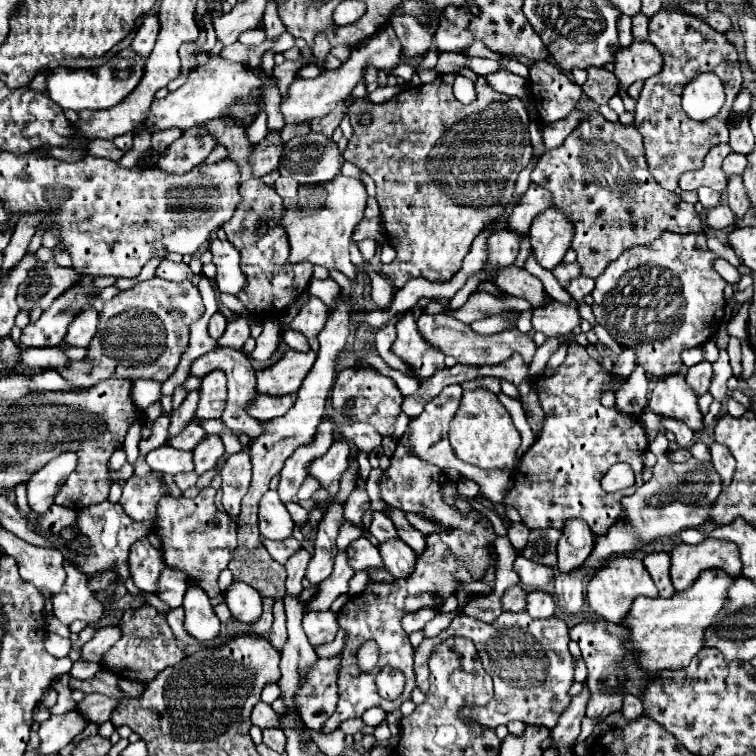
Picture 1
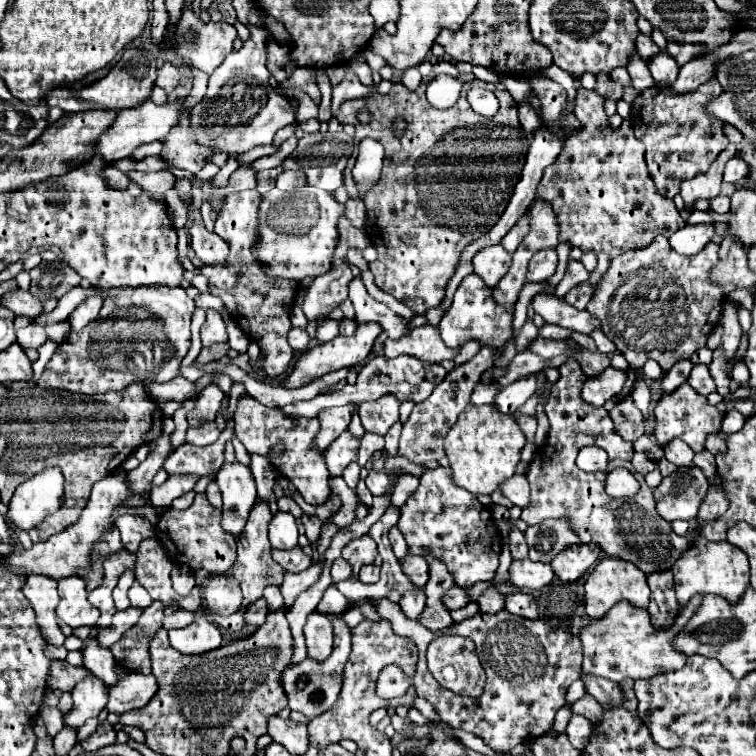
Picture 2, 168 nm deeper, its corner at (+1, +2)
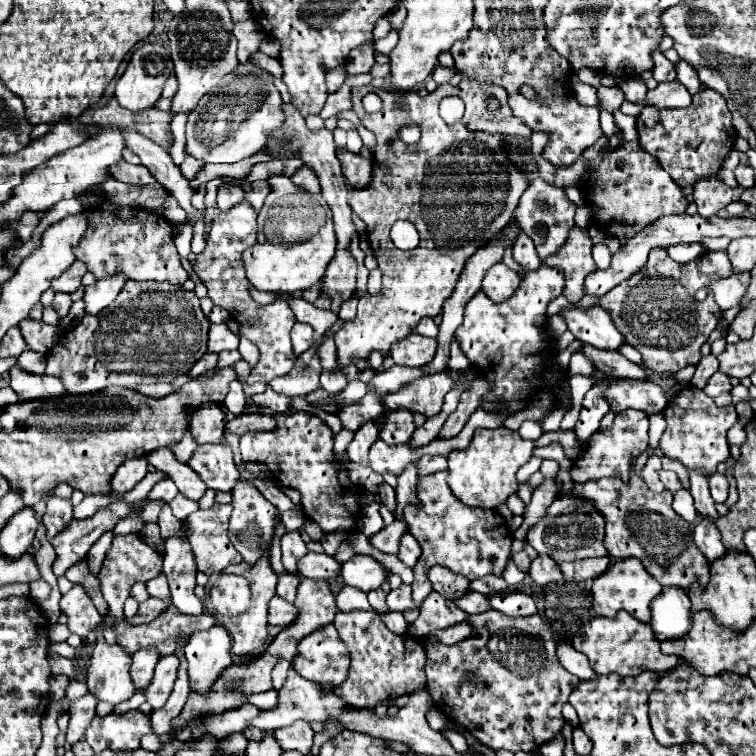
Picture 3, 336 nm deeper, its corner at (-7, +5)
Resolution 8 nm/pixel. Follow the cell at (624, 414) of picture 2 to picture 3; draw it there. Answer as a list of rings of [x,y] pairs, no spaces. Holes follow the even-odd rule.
[[[627,409],[623,413],[617,413],[613,425],[605,431],[599,431],[597,437],[589,439],[589,449],[583,453],[583,457],[577,459],[575,467],[571,469],[571,479],[577,483],[585,483],[589,479],[601,479],[601,477],[621,477],[623,481],[629,481],[629,467],[631,457],[639,455],[649,445],[649,421],[647,413],[639,413],[635,409]]]

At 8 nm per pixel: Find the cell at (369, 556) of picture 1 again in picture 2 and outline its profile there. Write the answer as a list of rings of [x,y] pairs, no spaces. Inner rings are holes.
[[[373,564],[363,566],[361,572],[359,572],[359,580],[365,582],[365,584],[373,584],[373,582],[377,582],[377,580],[379,580],[379,566],[373,566]]]

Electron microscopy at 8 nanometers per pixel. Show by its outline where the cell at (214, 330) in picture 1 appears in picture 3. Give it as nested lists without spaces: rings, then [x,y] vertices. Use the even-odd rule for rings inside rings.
[[[211,323],[207,351],[219,353],[223,349],[237,349],[237,345],[239,345],[239,337],[235,333],[231,333],[225,323]]]

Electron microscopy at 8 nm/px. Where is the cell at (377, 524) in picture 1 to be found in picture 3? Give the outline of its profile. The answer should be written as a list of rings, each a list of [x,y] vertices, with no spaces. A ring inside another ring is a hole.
[[[405,533],[401,537],[401,541],[399,541],[399,553],[397,553],[397,557],[407,567],[413,567],[417,563],[417,559],[419,559],[419,553],[421,553],[421,549],[419,549],[419,543],[415,541],[415,537],[411,537],[411,533]]]

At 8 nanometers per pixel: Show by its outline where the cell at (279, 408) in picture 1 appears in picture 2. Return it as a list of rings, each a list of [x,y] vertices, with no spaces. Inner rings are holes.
[[[377,356],[377,358],[371,358],[365,362],[363,366],[363,372],[359,372],[357,376],[357,384],[349,386],[345,384],[341,390],[335,390],[335,392],[325,392],[325,394],[319,394],[315,396],[313,400],[303,400],[303,402],[295,402],[295,404],[289,404],[283,408],[283,412],[287,412],[287,416],[305,416],[305,418],[317,418],[317,414],[323,410],[323,408],[331,408],[331,406],[345,406],[345,404],[361,404],[361,402],[367,402],[367,400],[379,400],[381,396],[387,396],[387,394],[393,394],[397,396],[399,402],[405,402],[405,400],[411,400],[415,404],[427,400],[427,396],[435,390],[435,386],[439,382],[443,382],[447,376],[447,370],[439,364],[423,364],[421,360],[413,360],[411,356],[399,356],[399,358],[385,358],[385,356]]]

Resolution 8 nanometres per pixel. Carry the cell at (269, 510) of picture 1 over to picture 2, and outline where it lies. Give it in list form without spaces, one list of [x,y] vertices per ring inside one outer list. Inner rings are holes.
[[[277,512],[269,524],[269,540],[275,550],[291,550],[297,546],[297,524],[287,512]]]

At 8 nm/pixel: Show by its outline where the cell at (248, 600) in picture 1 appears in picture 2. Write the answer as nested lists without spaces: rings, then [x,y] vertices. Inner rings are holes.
[[[261,598],[261,600],[257,600],[255,604],[251,604],[251,608],[247,608],[247,612],[245,612],[245,620],[247,620],[247,624],[255,624],[255,626],[261,626],[261,624],[265,624],[265,616],[267,616],[267,602]]]

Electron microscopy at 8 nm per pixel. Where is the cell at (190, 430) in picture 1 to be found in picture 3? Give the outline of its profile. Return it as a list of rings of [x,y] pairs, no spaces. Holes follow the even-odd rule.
[[[253,411],[253,413],[241,413],[235,419],[227,421],[225,425],[225,435],[235,433],[235,435],[243,435],[245,431],[265,431],[265,429],[273,429],[275,421],[271,419],[271,415],[261,413],[261,411]]]

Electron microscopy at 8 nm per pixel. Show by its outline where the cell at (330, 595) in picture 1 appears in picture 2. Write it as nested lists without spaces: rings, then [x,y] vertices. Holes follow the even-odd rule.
[[[361,536],[357,540],[351,540],[345,548],[343,548],[343,558],[355,568],[355,576],[353,580],[357,578],[357,572],[361,566],[365,564],[373,564],[377,556],[377,544],[371,536]]]

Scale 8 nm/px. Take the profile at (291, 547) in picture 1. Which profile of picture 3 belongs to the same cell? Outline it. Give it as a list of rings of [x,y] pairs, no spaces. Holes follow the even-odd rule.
[[[307,553],[299,559],[297,571],[309,579],[331,579],[339,575],[341,563],[325,553]]]

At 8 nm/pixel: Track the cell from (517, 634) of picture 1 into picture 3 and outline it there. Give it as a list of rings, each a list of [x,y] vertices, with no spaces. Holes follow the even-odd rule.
[[[489,609],[487,613],[469,615],[469,621],[475,629],[473,637],[467,637],[455,645],[443,645],[437,639],[423,637],[423,647],[427,651],[427,691],[437,695],[437,699],[449,699],[455,689],[461,689],[463,695],[463,707],[455,709],[451,705],[439,705],[441,711],[463,723],[471,729],[471,733],[487,747],[491,749],[507,749],[507,751],[533,751],[539,749],[543,743],[553,739],[565,725],[565,719],[561,715],[561,707],[567,703],[571,689],[579,685],[579,677],[567,673],[563,665],[559,665],[559,657],[555,657],[555,645],[559,641],[569,641],[563,633],[553,631],[551,625],[547,625],[539,615],[531,617],[509,617],[501,611]],[[473,671],[477,675],[475,683],[467,683],[463,673]]]

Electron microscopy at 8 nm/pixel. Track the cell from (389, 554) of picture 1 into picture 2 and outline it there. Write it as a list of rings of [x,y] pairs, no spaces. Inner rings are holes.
[[[407,554],[407,560],[401,564],[401,568],[415,586],[425,586],[427,584],[427,580],[429,580],[429,564],[427,564],[427,560],[423,556]]]

